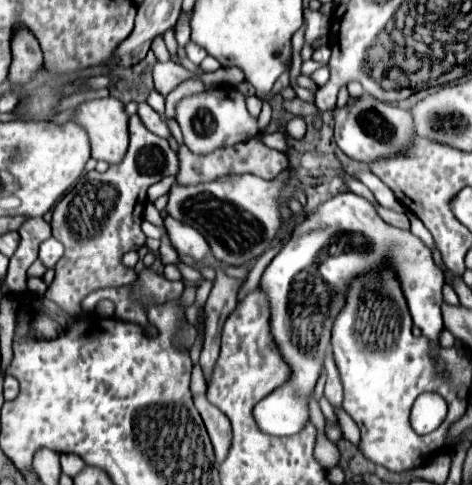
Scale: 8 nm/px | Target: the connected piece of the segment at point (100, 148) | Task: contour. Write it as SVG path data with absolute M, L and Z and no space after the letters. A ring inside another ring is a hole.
M104 98L104 100L86 100L76 106L72 118L78 126L82 126L90 138L92 146L92 158L104 160L108 164L118 164L126 150L128 150L128 116L124 112L124 104L116 98Z

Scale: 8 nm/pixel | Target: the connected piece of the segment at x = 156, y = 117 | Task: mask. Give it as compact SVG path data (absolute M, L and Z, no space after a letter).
M140 102L140 104L138 104L138 116L140 116L142 124L144 124L150 132L154 132L154 134L158 134L158 136L162 136L162 138L168 138L170 130L168 130L166 122L164 122L164 120L160 118L160 114L156 114L146 102Z

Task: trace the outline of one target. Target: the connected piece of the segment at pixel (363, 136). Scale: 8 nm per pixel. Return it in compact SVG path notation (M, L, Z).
M364 94L362 98L348 98L346 106L334 108L332 116L338 148L358 162L372 162L396 154L398 150L404 150L414 136L414 122L410 112L388 102L380 102L368 94Z

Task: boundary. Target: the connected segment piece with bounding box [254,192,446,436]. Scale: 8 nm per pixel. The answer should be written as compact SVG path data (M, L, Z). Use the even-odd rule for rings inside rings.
M342 192L322 202L302 220L300 232L282 246L260 280L262 290L266 290L272 302L270 328L274 340L294 372L288 384L276 388L254 406L254 420L264 434L292 436L302 430L308 420L308 396L322 372L324 352L330 344L332 322L344 306L346 282L386 258L392 260L398 278L402 278L402 290L414 324L420 326L422 336L430 340L432 348L440 348L440 334L444 330L442 286L446 280L444 270L434 262L432 250L412 232L386 224L366 198Z

